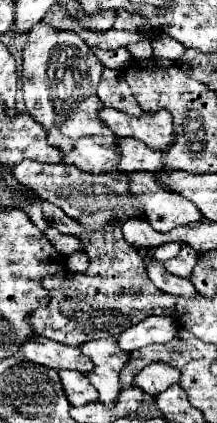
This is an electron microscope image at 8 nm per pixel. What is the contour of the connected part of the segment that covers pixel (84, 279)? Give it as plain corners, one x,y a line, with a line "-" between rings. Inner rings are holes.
65,217
63,221
51,221
51,225
57,227
63,235
73,235
83,241
84,251
89,257
89,267
85,273
71,273
63,268
55,275
47,275
43,279
43,287
51,291
53,303
35,311
29,319
39,335
63,345
79,347
83,341
87,343
91,339
119,335
127,327
141,323
145,317
173,317
177,313
177,297
159,291
151,279
147,279
143,257
123,239
119,223
107,225
101,231
89,231
77,221

